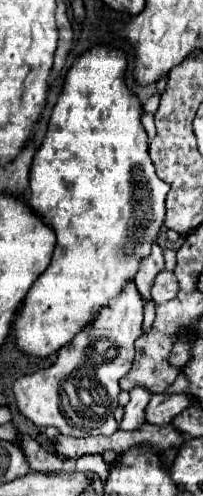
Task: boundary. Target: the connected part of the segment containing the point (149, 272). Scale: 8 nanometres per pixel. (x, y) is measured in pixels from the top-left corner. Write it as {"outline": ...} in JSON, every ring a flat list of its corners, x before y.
{"outline":[[159,244,153,246,151,250,151,256,145,258,145,262,141,262,141,268,135,276,135,286,141,294,141,298,145,302,151,302,151,288,153,288,153,282,155,282,155,276,165,268,165,258,163,258,163,252,159,248]]}

